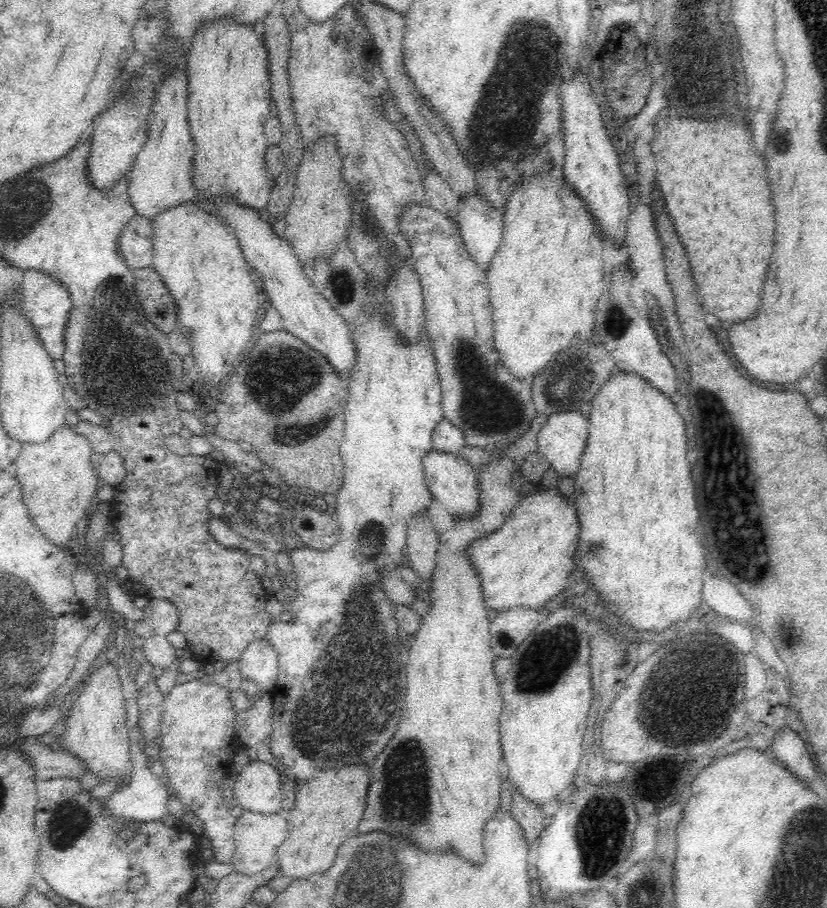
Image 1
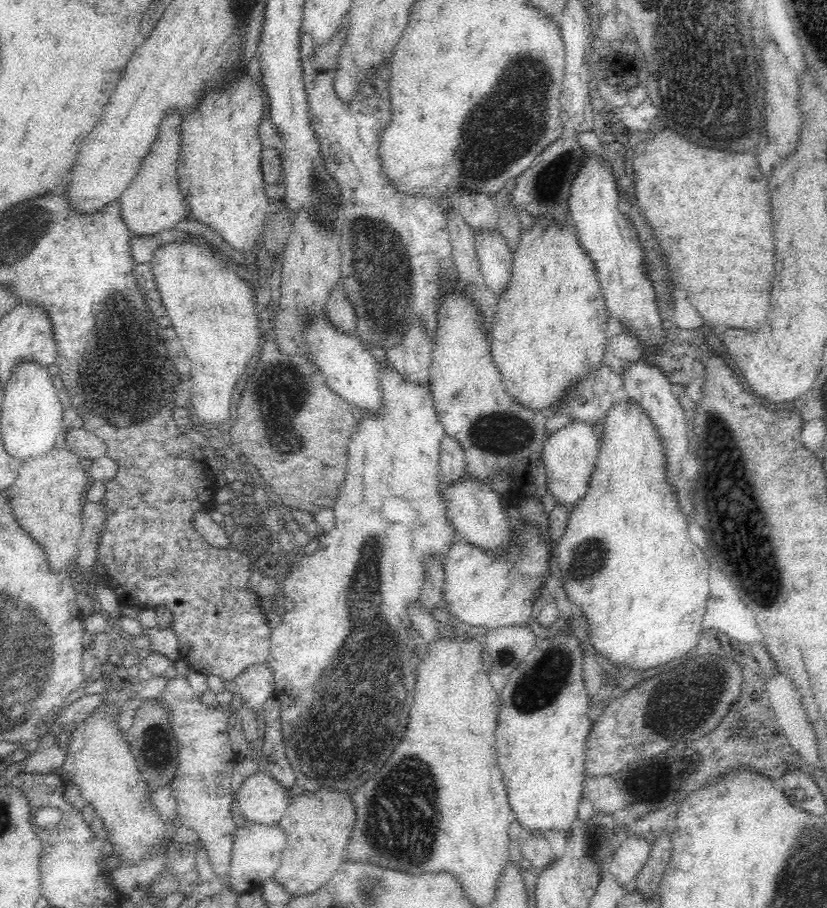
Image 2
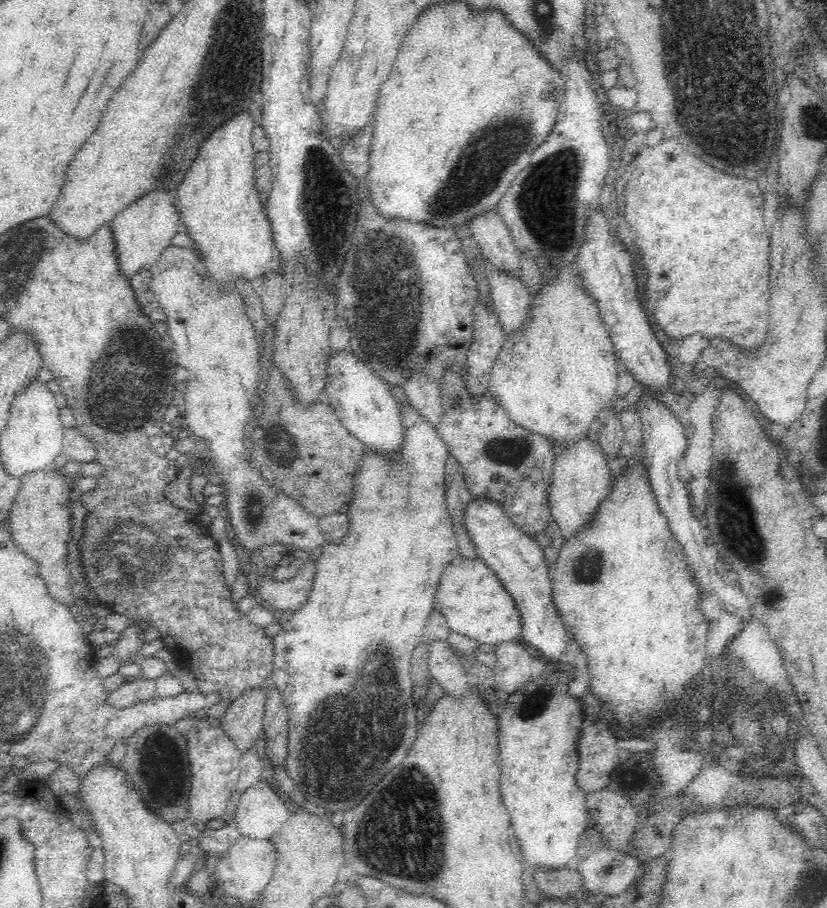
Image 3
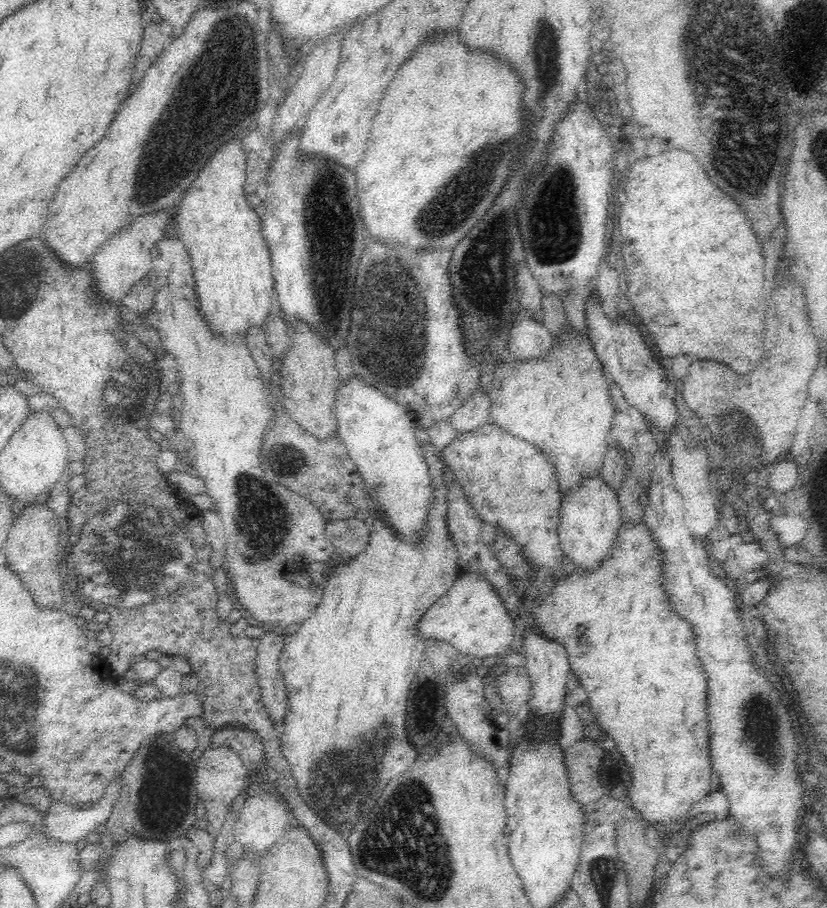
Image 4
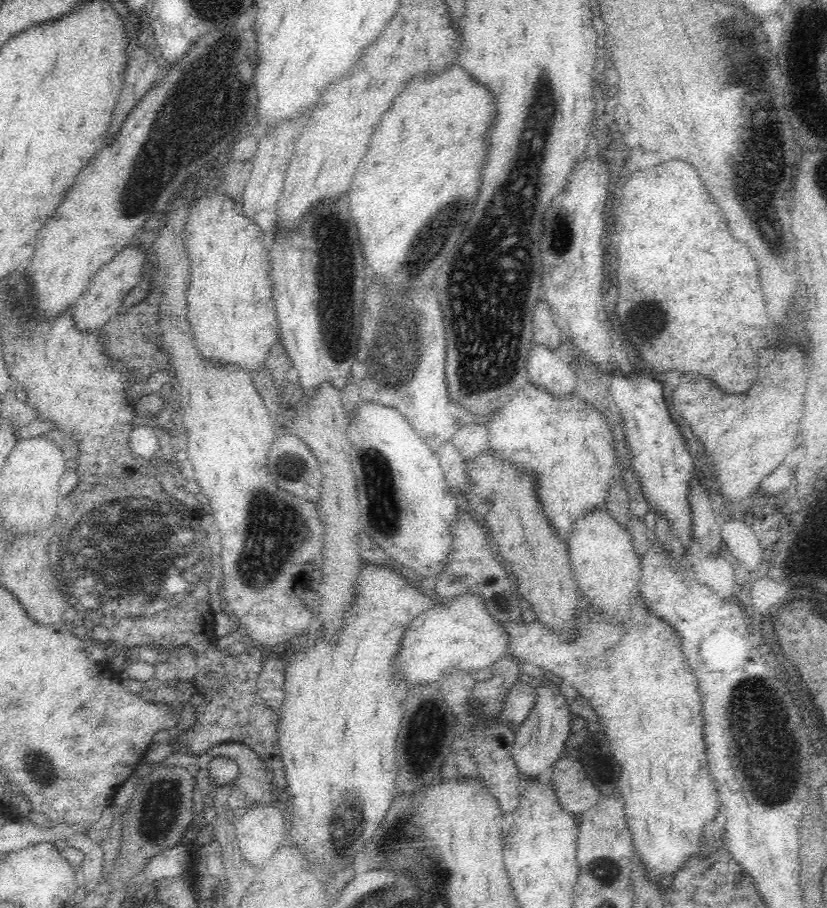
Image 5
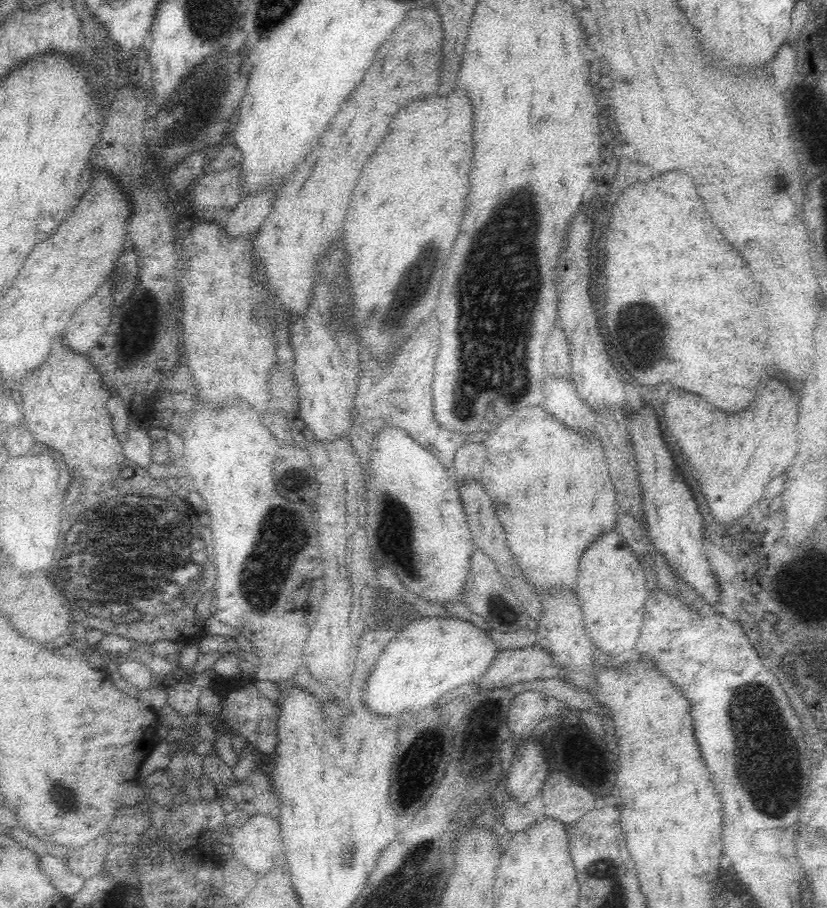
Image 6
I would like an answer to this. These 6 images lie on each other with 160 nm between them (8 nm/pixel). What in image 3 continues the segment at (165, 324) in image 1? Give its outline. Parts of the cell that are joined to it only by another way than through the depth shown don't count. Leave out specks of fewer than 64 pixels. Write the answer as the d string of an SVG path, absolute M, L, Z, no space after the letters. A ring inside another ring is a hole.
M149 269L138 271L129 280L140 311L153 322L166 322L162 307L160 307L149 285L151 283L151 272Z

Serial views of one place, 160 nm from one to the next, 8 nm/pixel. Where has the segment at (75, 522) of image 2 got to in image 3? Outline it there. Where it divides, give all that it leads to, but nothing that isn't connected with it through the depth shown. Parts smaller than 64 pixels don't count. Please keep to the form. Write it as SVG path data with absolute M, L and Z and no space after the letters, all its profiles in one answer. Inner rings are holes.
M54 467L24 476L22 488L16 495L8 516L8 528L18 550L34 561L38 576L48 587L48 595L68 606L72 606L75 600L70 590L66 564L66 544L70 538L70 490L74 479L64 478Z

